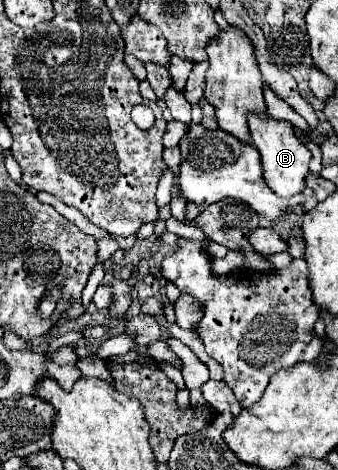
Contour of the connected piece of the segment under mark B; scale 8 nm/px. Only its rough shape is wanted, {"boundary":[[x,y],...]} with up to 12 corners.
{"boundary":[[249,112],[277,196],[303,192],[311,152],[287,120]]}

